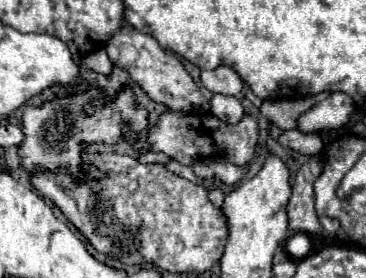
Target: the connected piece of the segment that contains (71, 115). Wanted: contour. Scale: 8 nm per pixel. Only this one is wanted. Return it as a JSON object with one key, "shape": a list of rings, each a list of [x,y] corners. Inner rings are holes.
{"shape":[[[90,89],[86,93],[70,95],[66,99],[54,99],[42,107],[26,107],[24,117],[22,117],[22,131],[26,135],[24,145],[18,149],[22,157],[22,167],[26,171],[36,171],[36,169],[62,169],[66,173],[72,173],[78,181],[88,181],[88,179],[102,179],[104,175],[98,169],[92,169],[88,173],[82,171],[82,143],[114,143],[124,137],[122,133],[122,123],[130,123],[132,131],[142,133],[148,129],[148,119],[146,111],[138,109],[132,97],[130,89],[124,89],[116,95],[116,101],[106,103],[104,91],[100,89]]]}

